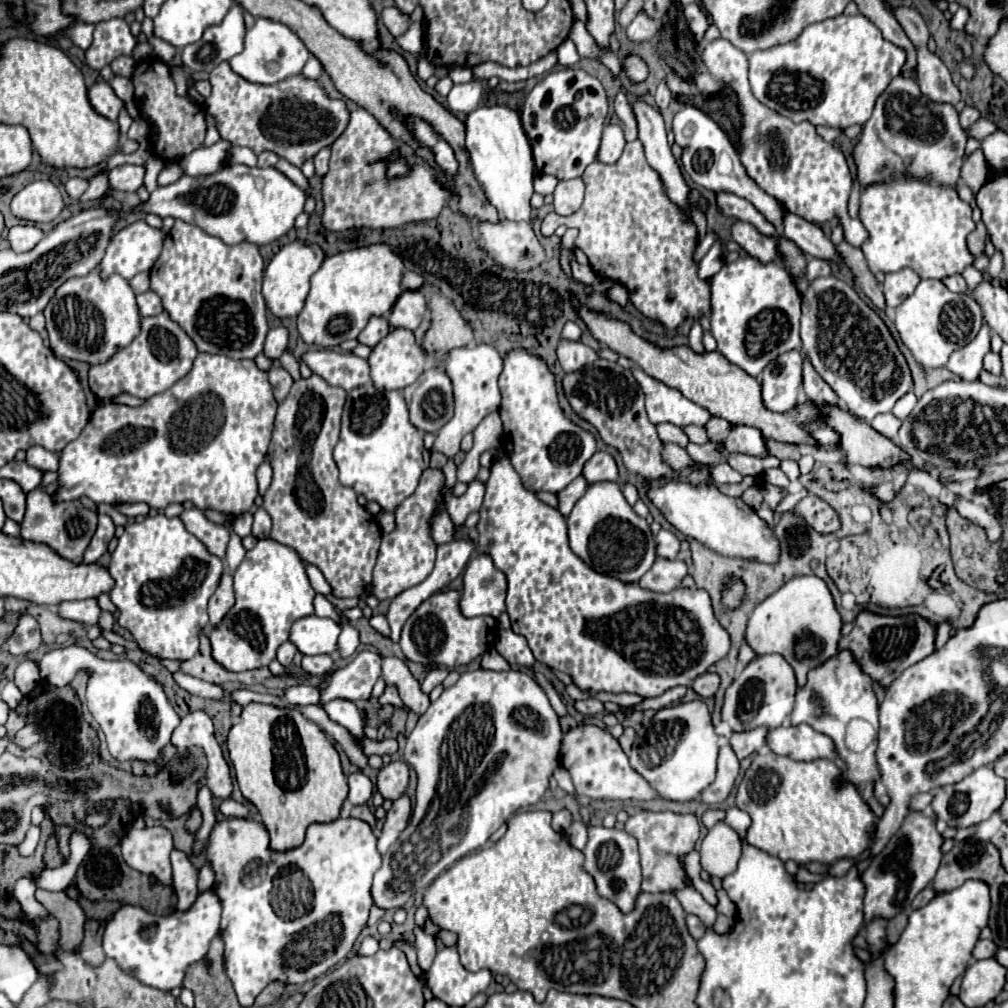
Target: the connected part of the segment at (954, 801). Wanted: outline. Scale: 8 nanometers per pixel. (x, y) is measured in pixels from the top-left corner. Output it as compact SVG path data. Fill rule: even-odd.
M982 766L976 772L968 774L962 782L942 786L932 798L932 810L936 820L944 820L952 828L968 828L982 820L988 820L1000 806L1006 796L1006 780L1000 778L990 766Z

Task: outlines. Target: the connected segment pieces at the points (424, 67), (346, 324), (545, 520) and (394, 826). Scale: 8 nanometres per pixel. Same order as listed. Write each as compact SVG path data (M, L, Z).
M423 57L418 61L417 75L423 81L427 81L435 72L436 67L426 58Z
M386 244L356 248L326 258L320 270L310 278L306 304L296 320L300 338L306 344L320 348L336 348L344 340L356 338L370 316L386 316L400 294L402 260L398 260L398 256L394 256Z
M500 452L490 466L486 496L480 508L478 550L486 552L494 566L508 578L506 606L512 630L526 638L538 662L566 672L584 692L634 692L644 698L662 696L670 688L690 686L696 676L726 656L730 648L730 636L714 618L706 592L698 588L676 588L674 592L658 594L638 584L622 584L582 564L570 550L564 516L522 486L506 452Z
M404 794L402 798L398 798L392 806L392 810L386 814L386 822L384 828L380 832L378 838L378 852L384 856L388 852L388 848L398 840L398 836L404 832L404 828L408 826L408 818L410 818L410 798Z

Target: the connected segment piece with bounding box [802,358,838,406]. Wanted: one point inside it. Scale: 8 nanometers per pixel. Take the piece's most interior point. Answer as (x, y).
(816, 390)

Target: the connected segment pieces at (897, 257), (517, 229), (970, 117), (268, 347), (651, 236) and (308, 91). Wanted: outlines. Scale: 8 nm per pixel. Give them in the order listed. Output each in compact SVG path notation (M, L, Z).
M920 180L868 184L860 190L858 218L868 230L862 252L874 274L912 268L922 280L942 280L962 274L976 260L966 244L968 234L976 230L976 222L972 220L970 204L958 196L956 188Z
M534 220L498 224L482 222L476 228L478 246L484 248L498 264L514 270L530 270L544 260L544 248L534 234Z
M966 106L966 108L960 112L960 126L962 126L962 128L968 128L968 126L972 126L978 118L980 118L980 112L978 112L976 108L972 108L972 106Z
M276 326L268 332L266 342L264 342L264 354L270 360L278 360L282 356L282 352L288 346L288 330L284 326Z
M628 142L626 152L614 164L590 164L582 180L586 184L586 194L580 210L566 218L550 212L542 220L542 236L552 236L562 224L578 228L578 248L588 256L596 276L620 282L628 290L636 288L636 294L630 296L632 304L644 316L660 320L666 328L676 328L686 318L698 320L702 314L710 314L710 288L706 288L706 280L696 276L698 264L692 262L692 254L696 250L696 226L692 222L686 224L686 220L678 216L678 208L670 208L670 200L662 196L662 184L658 184L658 174L646 164L642 142Z
M222 62L210 72L208 80L212 94L206 100L206 112L214 116L222 140L228 140L232 146L246 146L254 154L270 150L298 168L322 148L332 146L350 120L344 100L328 98L318 80L302 74L264 86L244 80L232 72L228 62Z

